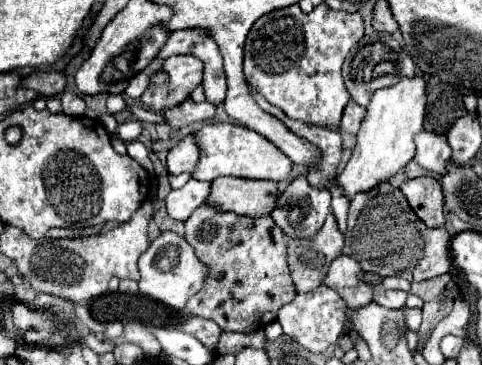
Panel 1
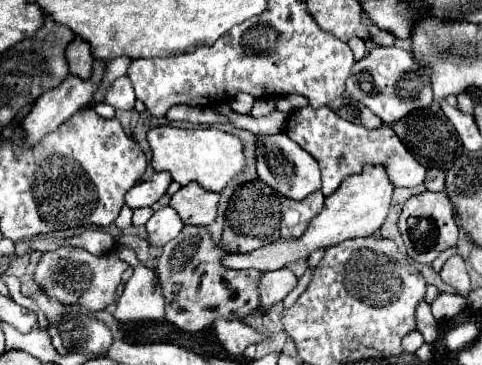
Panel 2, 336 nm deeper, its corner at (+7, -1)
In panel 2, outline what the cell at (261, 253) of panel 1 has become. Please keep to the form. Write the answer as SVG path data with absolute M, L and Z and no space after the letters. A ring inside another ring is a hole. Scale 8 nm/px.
M187 225L163 247L157 265L157 279L165 297L165 319L181 331L203 331L217 317L237 317L257 309L259 271L231 271L221 267L225 253L211 241L205 227Z

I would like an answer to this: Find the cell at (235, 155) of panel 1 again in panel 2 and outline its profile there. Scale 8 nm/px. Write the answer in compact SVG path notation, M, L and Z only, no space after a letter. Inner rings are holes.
M171 125L151 127L147 133L147 141L151 145L151 167L155 171L167 171L173 181L179 185L187 185L191 181L199 183L203 189L221 191L231 177L235 177L243 165L243 145L235 135L229 135L219 129L179 129Z

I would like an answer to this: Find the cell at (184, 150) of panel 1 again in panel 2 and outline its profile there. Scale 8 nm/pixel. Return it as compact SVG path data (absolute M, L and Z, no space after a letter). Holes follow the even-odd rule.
M155 173L149 181L141 181L135 187L129 189L125 203L131 209L141 209L141 207L151 207L169 187L171 175L169 173Z

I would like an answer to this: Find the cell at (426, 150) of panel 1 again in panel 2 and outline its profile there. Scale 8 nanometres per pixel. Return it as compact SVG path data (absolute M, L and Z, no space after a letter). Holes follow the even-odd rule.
M303 107L289 115L285 133L317 159L321 169L323 195L331 195L345 177L361 173L365 165L385 167L389 179L393 181L393 187L417 187L425 180L427 168L413 159L413 155L403 147L401 139L395 135L393 129L389 129L389 125L381 125L379 129L371 131L361 125L345 121L329 107L321 109Z

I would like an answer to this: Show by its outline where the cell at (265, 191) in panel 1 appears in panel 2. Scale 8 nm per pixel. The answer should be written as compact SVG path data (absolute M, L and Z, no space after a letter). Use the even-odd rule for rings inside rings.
M197 183L181 187L169 201L185 225L211 225L217 215L219 193L203 191Z

